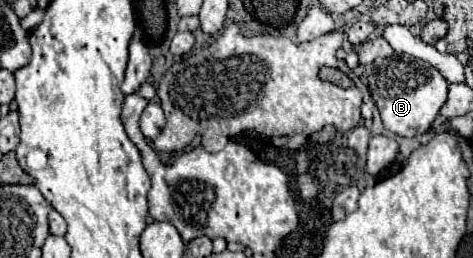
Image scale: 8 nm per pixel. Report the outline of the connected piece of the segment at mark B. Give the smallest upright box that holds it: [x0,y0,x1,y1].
[369,53,447,137]

